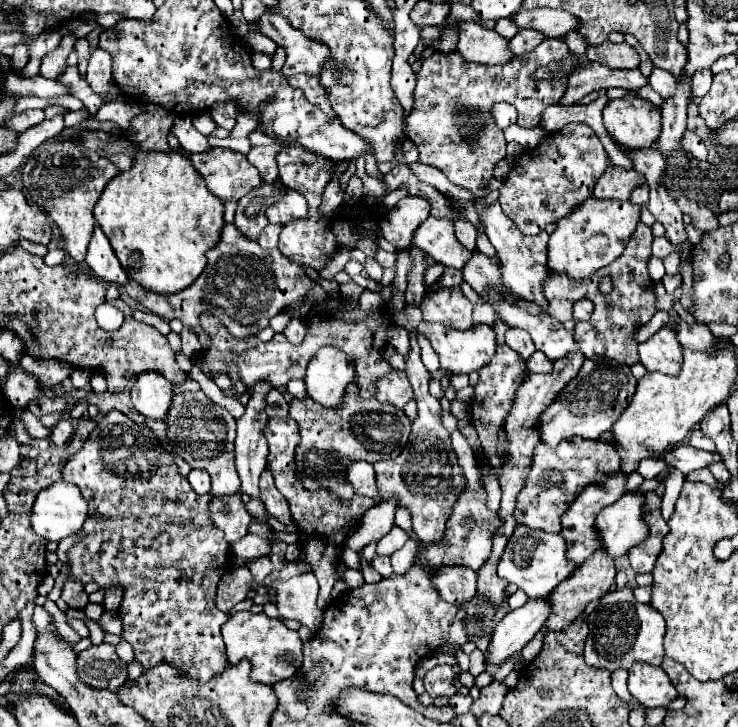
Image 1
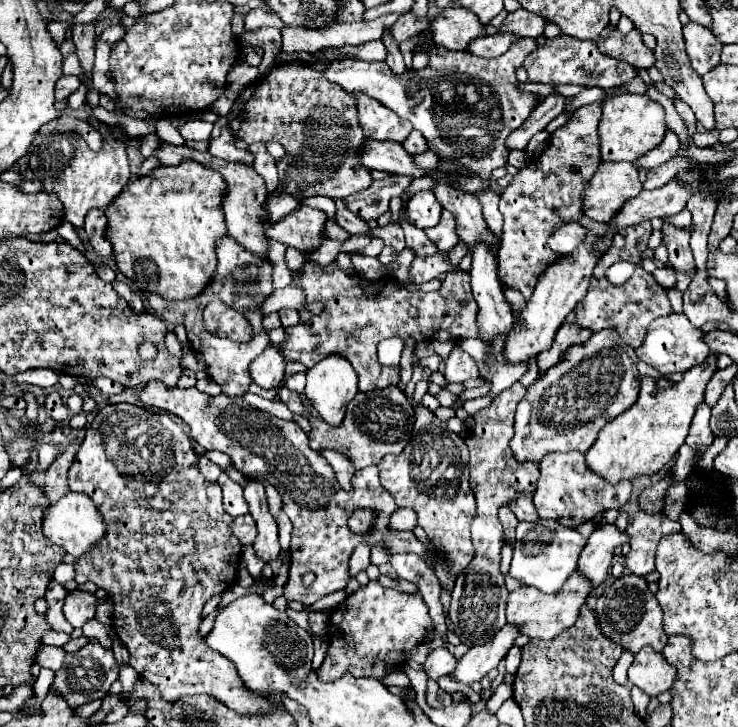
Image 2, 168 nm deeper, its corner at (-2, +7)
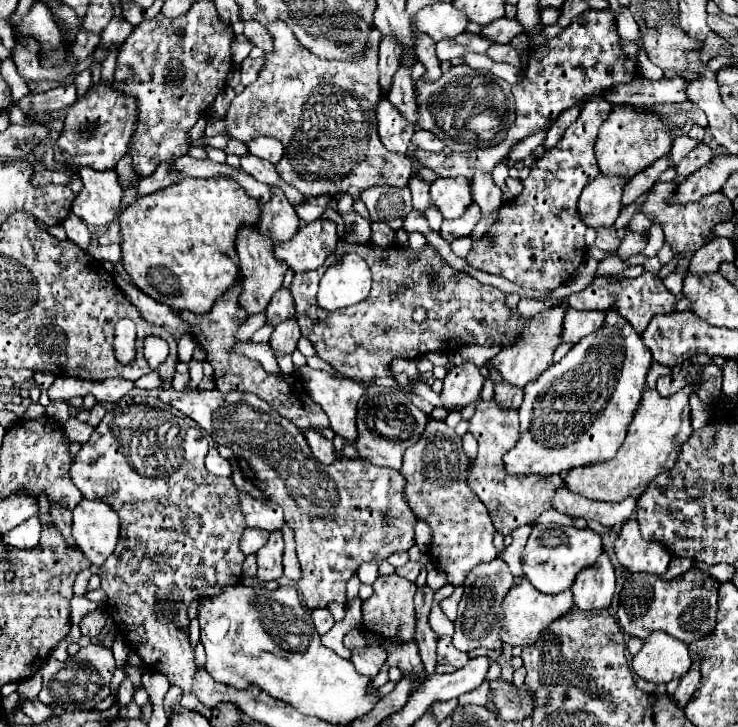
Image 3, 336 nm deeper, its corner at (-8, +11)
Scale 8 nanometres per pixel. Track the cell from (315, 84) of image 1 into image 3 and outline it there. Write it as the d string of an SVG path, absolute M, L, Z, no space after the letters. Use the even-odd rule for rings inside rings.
M284 22L268 24L268 30L270 30L270 34L274 36L274 52L264 56L264 66L262 66L262 72L260 72L258 80L256 80L254 84L246 86L246 90L232 100L232 104L230 104L230 108L228 108L228 112L226 112L224 118L212 118L212 120L208 122L206 136L228 134L228 138L238 140L238 142L242 142L242 144L248 144L250 140L260 138L260 136L274 136L274 138L280 140L282 146L284 146L284 158L276 164L276 170L278 170L278 174L282 176L284 182L288 182L290 186L294 186L296 190L300 190L304 196L320 196L320 194L330 194L330 196L334 196L334 194L346 192L350 186L354 186L354 188L358 188L358 190L372 188L372 186L378 186L378 184L388 184L388 186L398 186L398 188L408 186L408 180L410 180L410 176L412 176L412 162L410 162L410 158L408 158L406 154L388 152L388 150L384 148L384 144L380 142L380 138L378 138L378 128L376 128L376 106L378 106L378 102L380 102L380 84L378 84L378 68L376 68L376 66L378 66L378 45L382 36L380 32L378 32L378 30L372 30L372 36L370 36L370 42L368 42L370 46L368 46L368 50L366 50L366 54L364 54L364 60L360 58L360 60L344 60L344 62L342 62L342 60L322 60L322 58L318 58L318 56L312 56L306 48L300 46L300 42L296 40L296 36L292 34L292 30L290 30ZM232 112L260 112L260 118L254 118L254 120L252 120L252 116L248 116L246 122L238 122L238 120L232 118ZM268 112L304 112L304 114L290 114L288 118L284 118L284 116L270 116L270 118L266 118Z

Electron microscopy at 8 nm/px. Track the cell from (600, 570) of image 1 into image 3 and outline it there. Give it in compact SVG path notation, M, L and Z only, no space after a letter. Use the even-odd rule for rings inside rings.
M524 580L520 586L510 588L510 592L504 598L504 620L502 620L502 628L500 628L500 640L508 646L526 646L526 644L534 644L540 634L548 628L548 624L552 624L556 618L564 616L564 612L572 610L572 592L560 592L556 596L548 596L538 592L528 580Z

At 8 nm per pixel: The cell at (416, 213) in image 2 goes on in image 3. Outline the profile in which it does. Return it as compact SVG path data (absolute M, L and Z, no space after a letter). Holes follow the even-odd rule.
M438 178L432 188L432 202L440 208L444 218L460 218L472 204L470 180L460 178Z

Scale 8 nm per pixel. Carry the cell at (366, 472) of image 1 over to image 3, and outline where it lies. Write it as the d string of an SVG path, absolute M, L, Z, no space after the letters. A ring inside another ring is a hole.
M304 430L304 438L308 440L308 446L310 446L310 450L312 450L312 454L314 454L316 460L320 460L322 464L336 462L332 442L326 440L322 434L318 434L314 430Z

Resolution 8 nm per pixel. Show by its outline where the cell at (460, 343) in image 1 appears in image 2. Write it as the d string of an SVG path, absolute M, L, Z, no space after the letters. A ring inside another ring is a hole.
M458 344L452 348L448 360L446 360L446 370L444 370L444 376L446 376L446 384L452 384L452 382L466 382L470 378L480 378L480 372L478 372L478 362L466 354Z

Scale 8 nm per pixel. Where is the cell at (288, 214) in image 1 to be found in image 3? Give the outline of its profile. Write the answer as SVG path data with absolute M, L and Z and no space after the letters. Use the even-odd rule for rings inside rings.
M314 220L298 230L298 234L274 248L276 260L284 262L292 272L310 272L324 264L336 252L338 234L336 224L328 220Z

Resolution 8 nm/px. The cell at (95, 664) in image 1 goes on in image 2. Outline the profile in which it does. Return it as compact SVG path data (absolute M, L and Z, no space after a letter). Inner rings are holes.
M88 642L82 650L66 654L62 668L56 672L54 688L60 690L68 702L68 706L74 708L76 704L80 706L90 700L102 700L108 694L108 690L116 678L118 678L118 662L114 658L114 652L100 644Z

